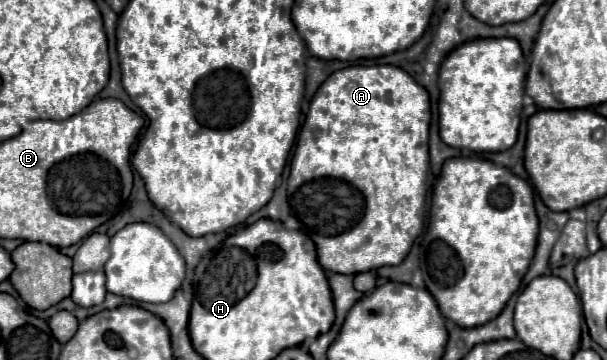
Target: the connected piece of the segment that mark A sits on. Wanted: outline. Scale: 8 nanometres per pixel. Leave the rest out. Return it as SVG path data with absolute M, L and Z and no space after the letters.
M350 66L344 70L334 72L328 76L328 80L318 88L310 102L310 110L306 114L306 120L300 128L296 150L290 162L290 178L288 178L288 204L294 212L294 216L300 220L300 230L308 234L318 250L320 264L338 274L358 274L376 270L380 266L394 266L400 264L406 254L412 248L412 242L422 232L424 224L424 200L426 200L426 178L430 168L430 156L428 156L428 126L430 126L430 98L428 92L414 82L412 76L408 76L404 70L396 66Z

